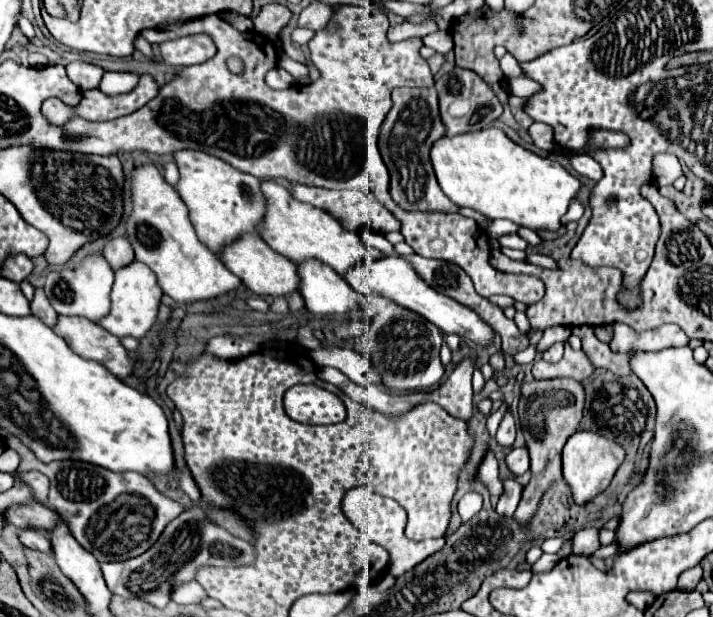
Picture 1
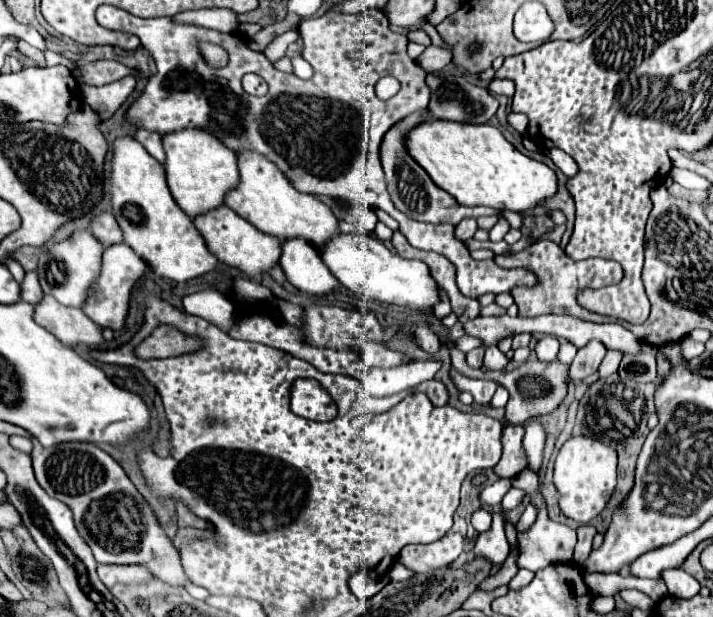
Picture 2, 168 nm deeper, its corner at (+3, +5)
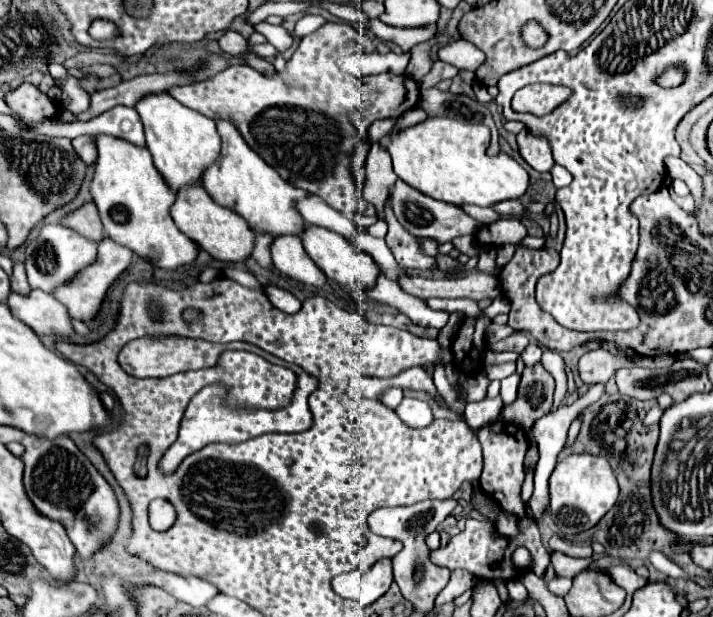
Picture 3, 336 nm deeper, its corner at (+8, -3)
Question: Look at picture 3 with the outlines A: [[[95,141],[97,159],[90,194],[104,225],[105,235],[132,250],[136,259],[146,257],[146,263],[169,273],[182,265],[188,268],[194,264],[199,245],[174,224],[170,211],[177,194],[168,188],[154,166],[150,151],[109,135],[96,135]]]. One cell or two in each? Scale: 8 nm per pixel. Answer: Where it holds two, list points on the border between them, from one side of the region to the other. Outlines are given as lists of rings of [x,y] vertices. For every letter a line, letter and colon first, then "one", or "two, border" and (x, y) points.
A: one

